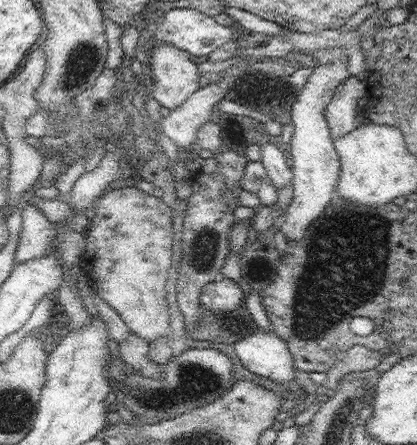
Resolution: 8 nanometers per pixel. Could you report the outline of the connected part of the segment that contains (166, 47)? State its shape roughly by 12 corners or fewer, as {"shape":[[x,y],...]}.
{"shape":[[149,50],[150,96],[170,111],[201,88],[199,60]]}

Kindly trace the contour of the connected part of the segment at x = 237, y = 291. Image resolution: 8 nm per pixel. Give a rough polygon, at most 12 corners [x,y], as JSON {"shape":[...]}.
{"shape":[[230,278],[202,287],[200,305],[210,312],[233,311],[245,300]]}

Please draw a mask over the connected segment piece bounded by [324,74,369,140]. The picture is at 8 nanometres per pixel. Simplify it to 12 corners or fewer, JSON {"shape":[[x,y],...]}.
{"shape":[[350,74],[324,109],[333,140],[357,128],[367,82]]}

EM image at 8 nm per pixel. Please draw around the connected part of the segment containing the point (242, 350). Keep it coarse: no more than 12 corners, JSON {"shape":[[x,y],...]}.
{"shape":[[257,329],[233,345],[246,370],[282,386],[296,368],[286,342]]}

